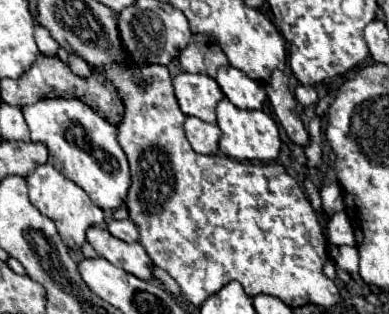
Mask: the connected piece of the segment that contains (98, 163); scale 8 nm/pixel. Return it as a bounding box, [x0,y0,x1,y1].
[22,98,130,212]

